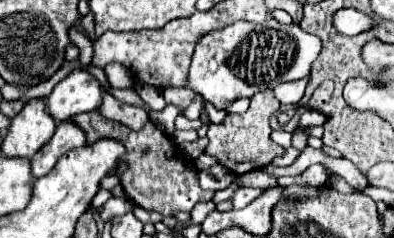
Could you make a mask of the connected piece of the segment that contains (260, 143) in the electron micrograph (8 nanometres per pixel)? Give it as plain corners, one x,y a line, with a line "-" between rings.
264,90
260,94
254,94
248,112
244,112
244,114
228,114
224,118
224,122
212,124
208,128
210,144
208,144
206,152
212,154
214,158
218,158
218,162
222,166
226,166
228,170
232,170
232,173
235,175
242,175
270,164
272,158
284,154
284,148
278,146
276,142
272,142
272,138
270,137
272,132
272,128
270,128
270,116
278,108
280,108
280,102
274,98
272,90

